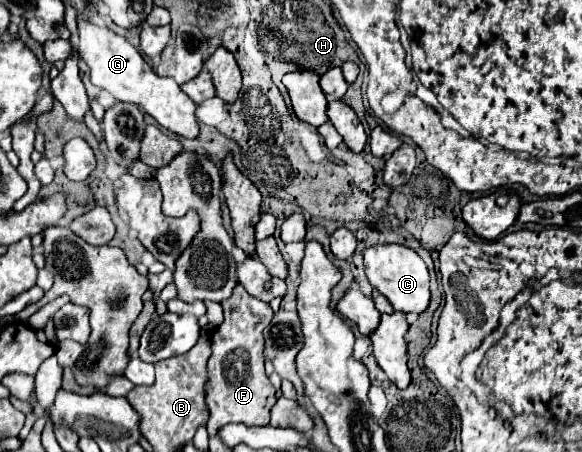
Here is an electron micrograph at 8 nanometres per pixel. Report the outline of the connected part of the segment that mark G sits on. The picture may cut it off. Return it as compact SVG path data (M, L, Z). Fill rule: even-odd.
M78 20L78 52L90 68L90 80L94 86L110 92L120 102L132 102L150 114L162 128L182 138L196 138L200 132L196 120L196 104L180 90L172 78L160 78L142 58L142 54L122 36L114 34L106 26Z

